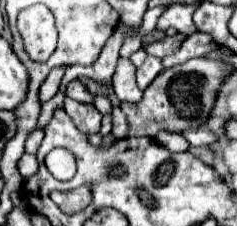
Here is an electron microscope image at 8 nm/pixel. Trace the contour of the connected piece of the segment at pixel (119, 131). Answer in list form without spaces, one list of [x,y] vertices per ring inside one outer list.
[[[115,106],[112,108],[112,131],[111,133],[117,140],[123,139],[128,136],[129,123],[120,107]]]

